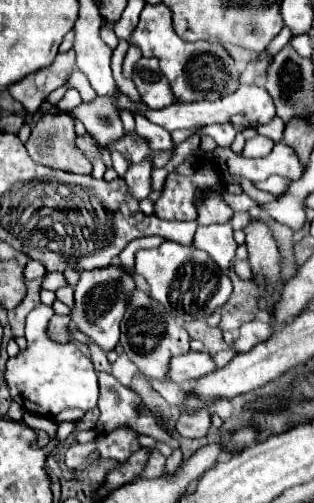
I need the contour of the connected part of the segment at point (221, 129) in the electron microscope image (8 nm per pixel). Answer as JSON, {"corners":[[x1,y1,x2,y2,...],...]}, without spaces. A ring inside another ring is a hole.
{"corners":[[212,124,212,126,206,126,202,134,212,136,218,146,230,146,234,142,236,128,232,124]]}

